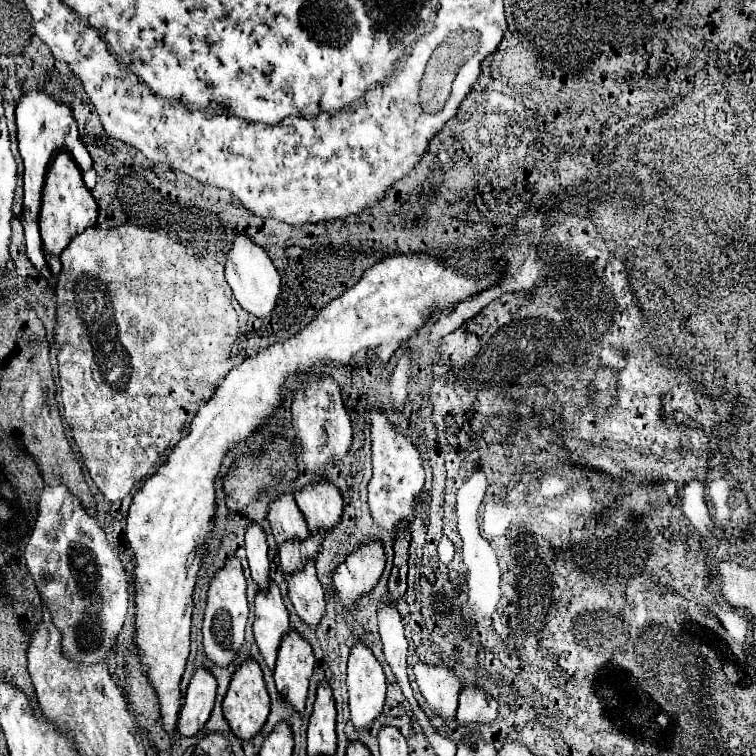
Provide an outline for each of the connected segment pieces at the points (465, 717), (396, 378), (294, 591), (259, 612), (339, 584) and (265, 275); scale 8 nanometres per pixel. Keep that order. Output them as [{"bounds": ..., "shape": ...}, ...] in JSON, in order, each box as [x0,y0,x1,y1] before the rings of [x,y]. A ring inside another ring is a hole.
[{"bounds":[456,688,498,728],"shape":[[[464,688],[460,692],[460,704],[458,704],[458,712],[456,712],[458,728],[492,724],[496,720],[496,716],[498,716],[498,702],[492,698],[486,698],[486,694],[482,690]]]},{"bounds":[390,354,410,413],"shape":[[[406,354],[404,358],[398,360],[398,364],[396,364],[394,372],[392,372],[392,378],[390,378],[390,394],[394,398],[394,404],[392,404],[393,413],[394,408],[402,408],[404,406],[408,376],[410,376],[410,358]]]},{"bounds":[288,562,324,628],"shape":[[[314,562],[304,570],[288,576],[288,596],[294,604],[296,614],[304,624],[316,628],[324,616],[324,588],[316,578]]]},{"bounds":[254,582,290,670],"shape":[[[272,582],[268,592],[258,592],[256,602],[256,620],[254,620],[254,638],[260,648],[260,654],[264,656],[270,670],[274,670],[274,662],[278,656],[278,648],[282,644],[282,638],[290,630],[288,612],[284,608],[282,596],[278,586]]]},{"bounds":[334,542,384,616],"shape":[[[380,542],[360,546],[334,572],[334,590],[346,616],[358,606],[360,598],[370,594],[384,572],[384,550]]]},{"bounds":[226,236,282,320],"shape":[[[238,236],[234,240],[234,248],[228,254],[228,262],[226,262],[226,282],[230,284],[234,298],[246,312],[250,312],[260,320],[272,318],[282,282],[268,254],[260,246],[256,246],[248,236]]]}]

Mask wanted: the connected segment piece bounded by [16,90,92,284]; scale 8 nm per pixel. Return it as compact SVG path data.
M42 90L24 92L16 106L16 124L18 124L18 150L24 160L24 206L22 206L20 220L22 220L24 234L26 234L26 254L30 258L30 262L42 272L42 276L54 284L56 280L44 260L42 238L38 232L38 210L40 210L40 198L42 198L42 188L44 188L44 176L46 176L52 156L58 150L66 150L74 158L74 162L78 164L80 170L90 168L92 158L78 136L78 126L72 116L72 108L68 104L60 102L58 98L54 98L52 94L46 94Z

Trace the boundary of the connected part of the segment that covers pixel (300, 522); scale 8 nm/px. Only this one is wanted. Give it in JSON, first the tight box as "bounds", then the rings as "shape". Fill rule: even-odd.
{"bounds":[268,494,308,546],"shape":[[[286,494],[270,504],[268,520],[270,520],[272,534],[274,534],[274,540],[278,546],[288,540],[308,538],[304,514],[300,514],[300,508],[296,506],[296,500],[292,494]]]}

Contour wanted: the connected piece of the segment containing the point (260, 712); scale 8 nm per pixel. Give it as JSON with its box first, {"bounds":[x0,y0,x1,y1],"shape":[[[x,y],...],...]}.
{"bounds":[222,660,270,740],"shape":[[[248,660],[242,666],[238,666],[238,670],[232,676],[232,682],[228,686],[226,698],[222,702],[222,710],[224,710],[224,718],[232,730],[232,734],[240,740],[252,740],[256,734],[260,734],[260,728],[264,726],[268,712],[270,712],[270,698],[262,680],[262,670],[256,662]]]}

